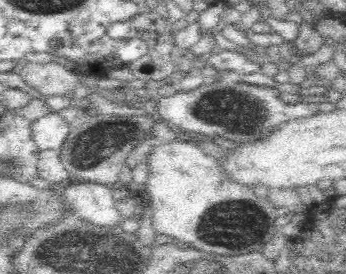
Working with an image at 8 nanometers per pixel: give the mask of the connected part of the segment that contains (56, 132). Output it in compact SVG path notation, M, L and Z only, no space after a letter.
M48 112L31 122L31 132L35 144L44 149L59 150L69 132L69 124L58 112Z

